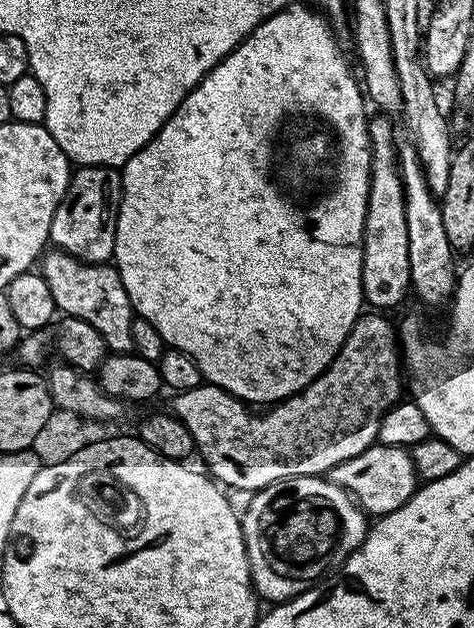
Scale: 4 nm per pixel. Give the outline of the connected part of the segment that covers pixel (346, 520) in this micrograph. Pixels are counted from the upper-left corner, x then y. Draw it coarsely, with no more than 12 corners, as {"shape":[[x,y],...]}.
{"shape":[[328,477],[256,492],[241,515],[269,605],[320,584],[371,526]]}

